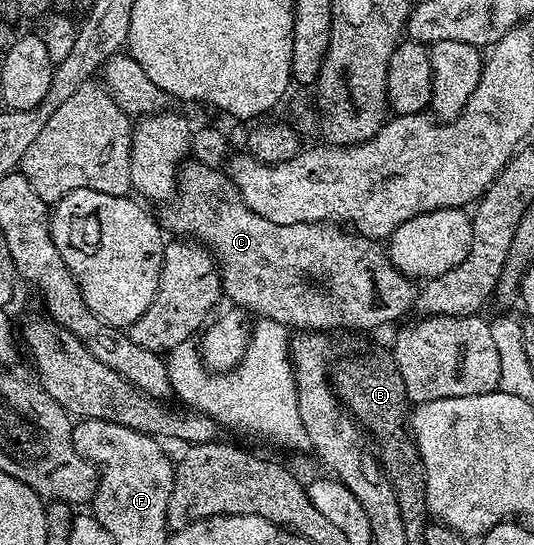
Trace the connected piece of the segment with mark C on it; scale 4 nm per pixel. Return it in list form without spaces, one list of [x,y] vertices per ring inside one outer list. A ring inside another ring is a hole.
[[[186,161],[179,170],[177,181],[176,198],[167,202],[163,206],[167,207],[160,214],[161,226],[171,236],[189,237],[210,248],[222,278],[222,294],[227,300],[231,299],[230,303],[235,308],[302,333],[334,333],[337,327],[370,331],[373,327],[382,327],[385,323],[404,318],[410,307],[412,311],[415,306],[415,280],[394,267],[387,248],[381,242],[350,229],[341,231],[342,227],[334,221],[290,225],[268,221],[245,204],[241,189],[222,169]],[[309,279],[322,283],[322,287],[309,287],[306,284]]]

